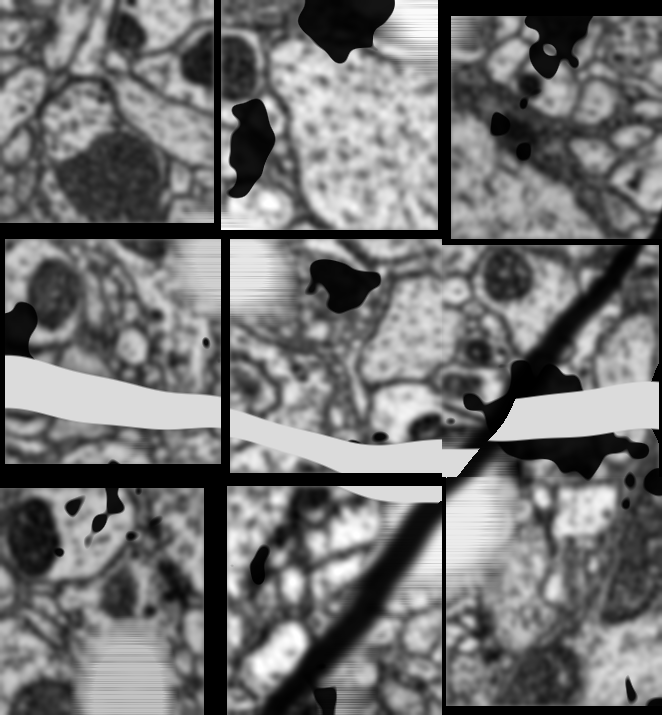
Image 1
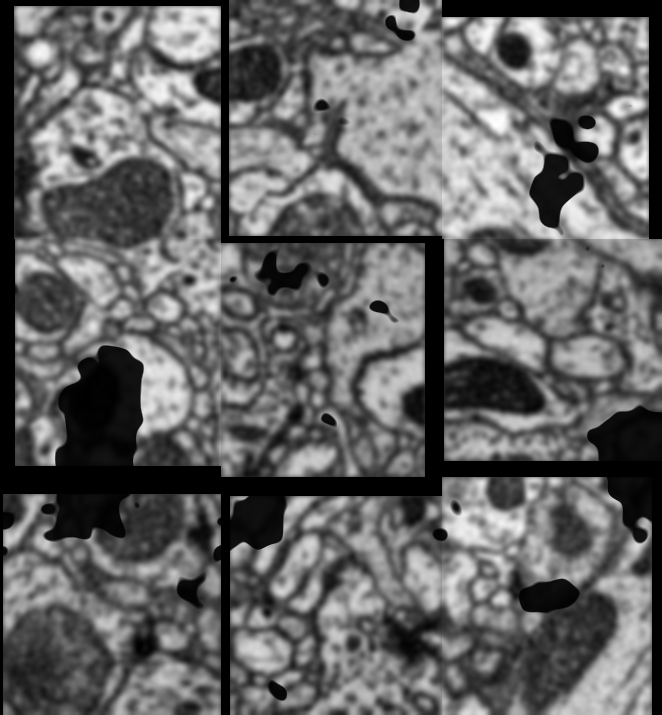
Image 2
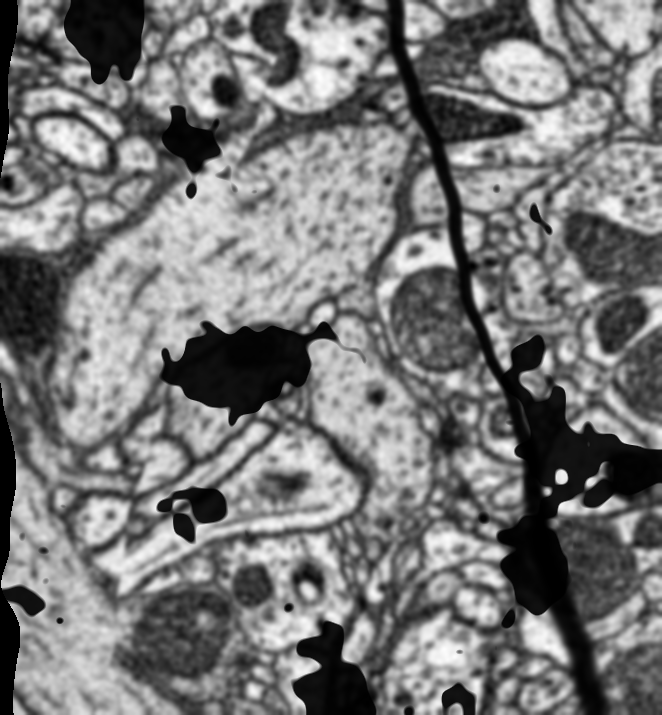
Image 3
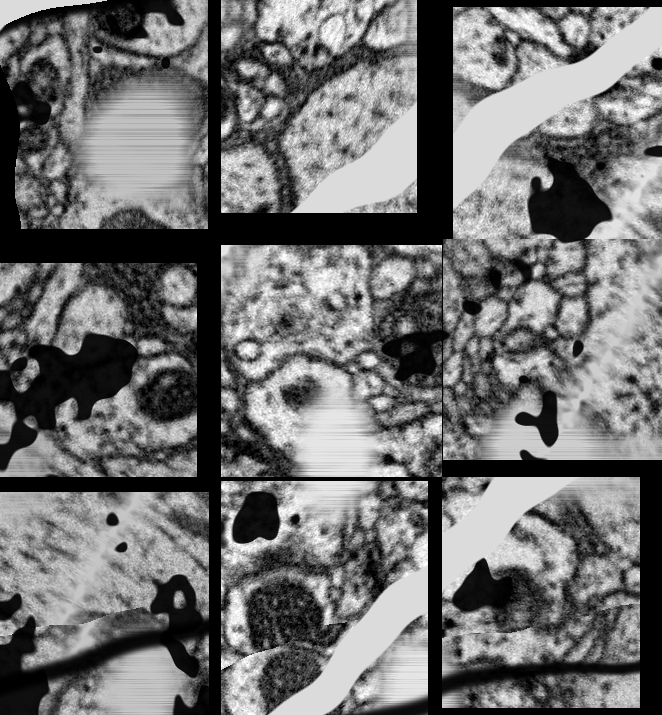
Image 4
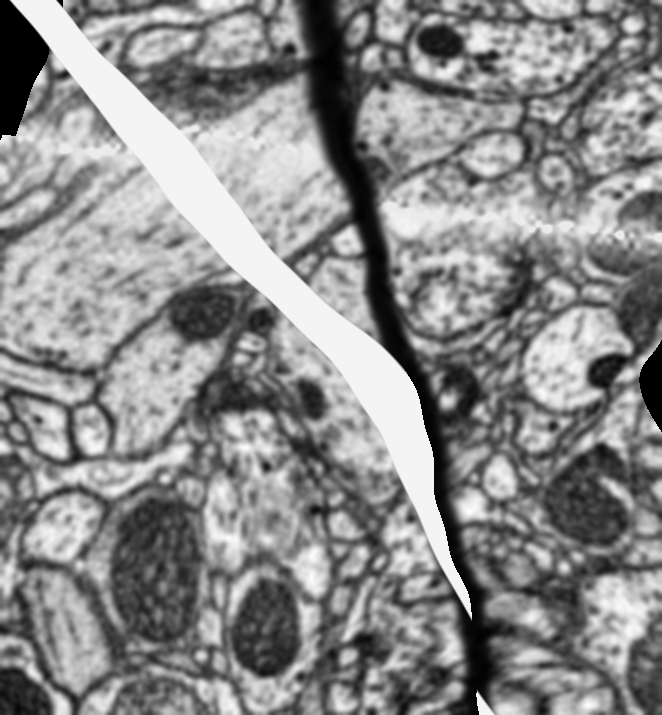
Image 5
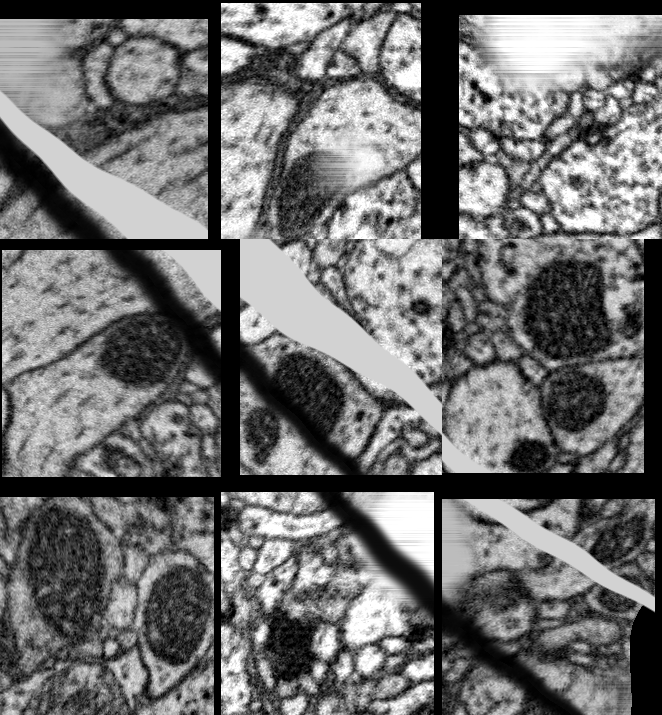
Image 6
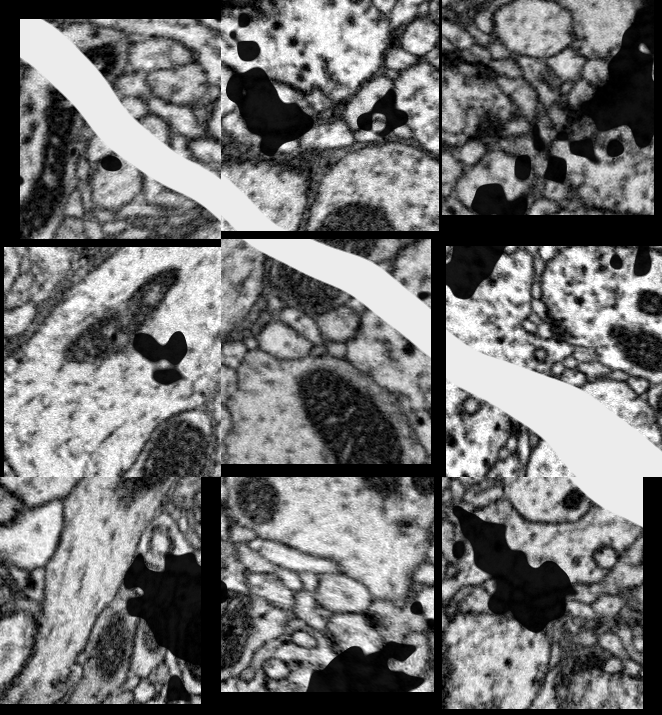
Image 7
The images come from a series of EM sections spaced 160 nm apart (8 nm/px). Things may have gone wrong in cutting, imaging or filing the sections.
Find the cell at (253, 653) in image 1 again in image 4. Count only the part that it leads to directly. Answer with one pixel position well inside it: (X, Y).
(573, 313)

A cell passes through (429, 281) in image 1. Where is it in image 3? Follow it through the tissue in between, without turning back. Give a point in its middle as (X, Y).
(351, 393)

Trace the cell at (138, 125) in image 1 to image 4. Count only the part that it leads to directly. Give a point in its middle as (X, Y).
(237, 188)

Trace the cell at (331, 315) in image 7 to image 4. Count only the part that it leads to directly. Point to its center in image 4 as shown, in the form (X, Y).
(598, 576)

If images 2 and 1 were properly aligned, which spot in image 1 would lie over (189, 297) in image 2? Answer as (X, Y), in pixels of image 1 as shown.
(162, 331)

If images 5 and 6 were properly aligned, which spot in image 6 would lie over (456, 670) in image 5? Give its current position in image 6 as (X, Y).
(353, 649)

